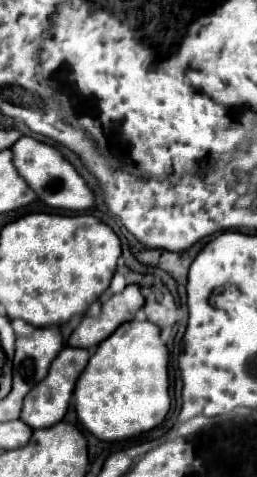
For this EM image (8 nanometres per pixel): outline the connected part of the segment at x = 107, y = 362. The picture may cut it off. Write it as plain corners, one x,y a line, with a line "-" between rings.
147,320
121,324
97,352
75,384
75,412
85,430
105,442
119,442
147,432
163,422
169,412
169,372
167,348
159,338
159,328

